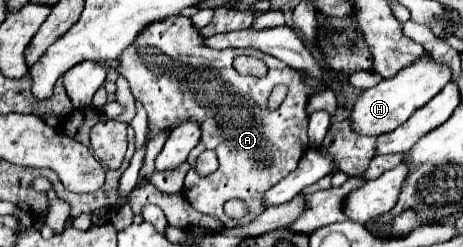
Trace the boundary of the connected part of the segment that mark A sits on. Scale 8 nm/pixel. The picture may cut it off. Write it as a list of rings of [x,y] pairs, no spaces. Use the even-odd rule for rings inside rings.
[[[186,16],[150,24],[150,28],[138,38],[138,44],[126,48],[120,56],[118,74],[130,82],[134,98],[144,106],[150,138],[160,132],[172,132],[184,122],[200,124],[202,138],[188,156],[190,170],[182,194],[194,210],[222,220],[226,228],[248,224],[260,216],[266,210],[264,194],[298,166],[302,154],[308,150],[306,130],[310,118],[306,114],[306,104],[312,96],[326,90],[324,86],[308,86],[304,74],[286,68],[278,58],[266,56],[264,52],[254,52],[252,48],[210,48],[206,38]],[[238,54],[264,60],[268,74],[262,78],[238,74],[232,66],[232,60]],[[276,84],[286,84],[288,96],[276,110],[270,110],[268,98]],[[208,148],[218,154],[220,166],[216,172],[200,176],[196,172],[196,158]],[[232,198],[242,198],[248,204],[248,214],[238,222],[226,218],[222,210]]]

